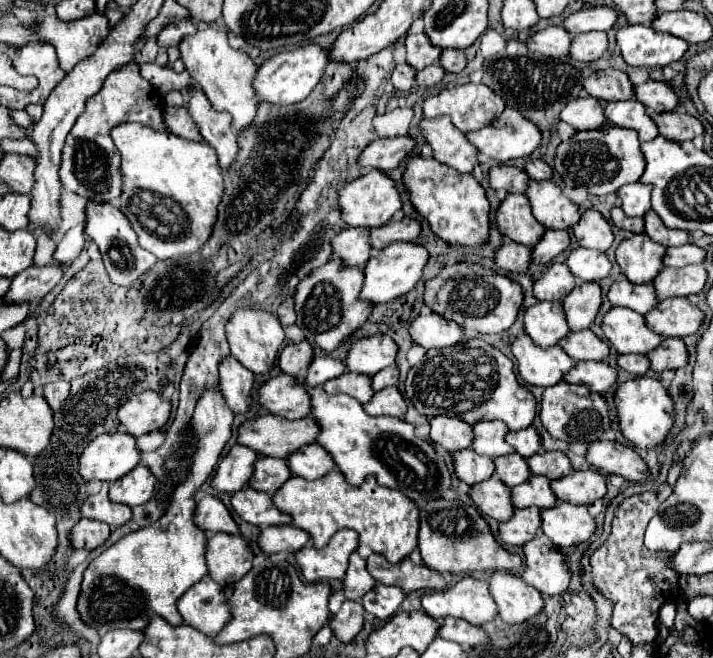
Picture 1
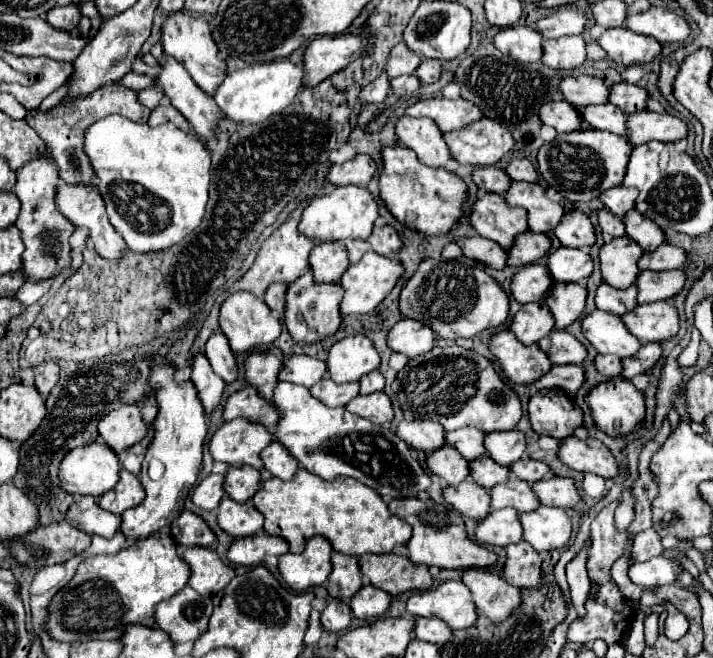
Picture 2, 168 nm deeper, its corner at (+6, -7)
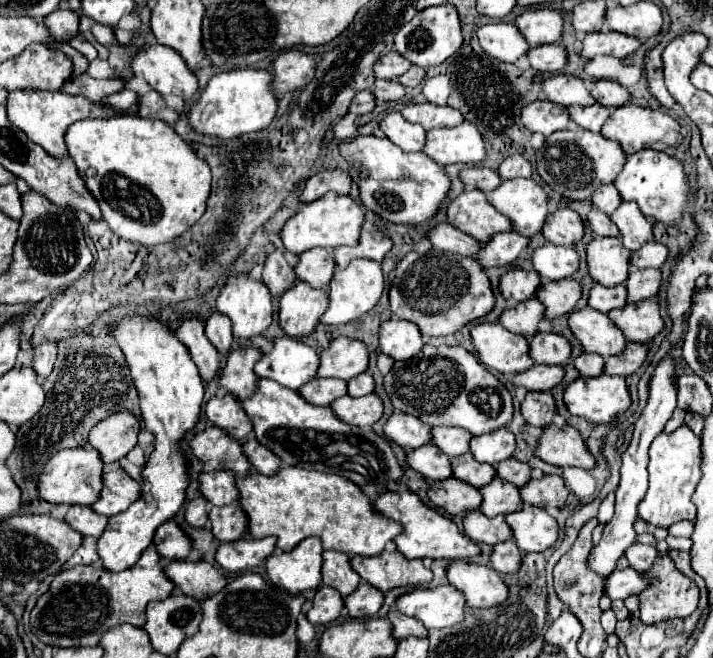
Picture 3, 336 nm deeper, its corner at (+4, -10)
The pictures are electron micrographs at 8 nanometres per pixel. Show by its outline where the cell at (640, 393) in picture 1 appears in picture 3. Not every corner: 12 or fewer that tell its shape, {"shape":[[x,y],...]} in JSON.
{"shape":[[576,379],[564,401],[572,415],[608,425],[632,405],[626,381]]}

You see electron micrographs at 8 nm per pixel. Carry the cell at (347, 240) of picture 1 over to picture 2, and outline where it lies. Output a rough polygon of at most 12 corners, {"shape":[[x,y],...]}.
{"shape":[[320,242],[308,264],[314,280],[338,282],[348,268],[342,242]]}

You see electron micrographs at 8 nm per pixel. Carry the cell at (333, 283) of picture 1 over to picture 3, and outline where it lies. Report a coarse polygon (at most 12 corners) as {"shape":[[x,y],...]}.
{"shape":[[298,281],[280,299],[280,327],[308,337],[326,311],[326,289]]}

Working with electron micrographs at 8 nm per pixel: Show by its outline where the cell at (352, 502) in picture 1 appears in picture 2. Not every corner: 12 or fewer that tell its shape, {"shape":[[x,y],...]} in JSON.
{"shape":[[346,476],[264,480],[252,502],[294,554],[388,554],[412,526]]}

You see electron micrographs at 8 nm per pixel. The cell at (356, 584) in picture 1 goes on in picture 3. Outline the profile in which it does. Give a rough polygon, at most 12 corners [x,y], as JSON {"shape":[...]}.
{"shape":[[324,551],[324,585],[342,597],[354,593],[360,575],[350,557]]}

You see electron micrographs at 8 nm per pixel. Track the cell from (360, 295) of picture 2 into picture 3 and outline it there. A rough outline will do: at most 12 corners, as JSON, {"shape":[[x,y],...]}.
{"shape":[[354,259],[330,281],[322,323],[366,315],[382,297],[382,265]]}

